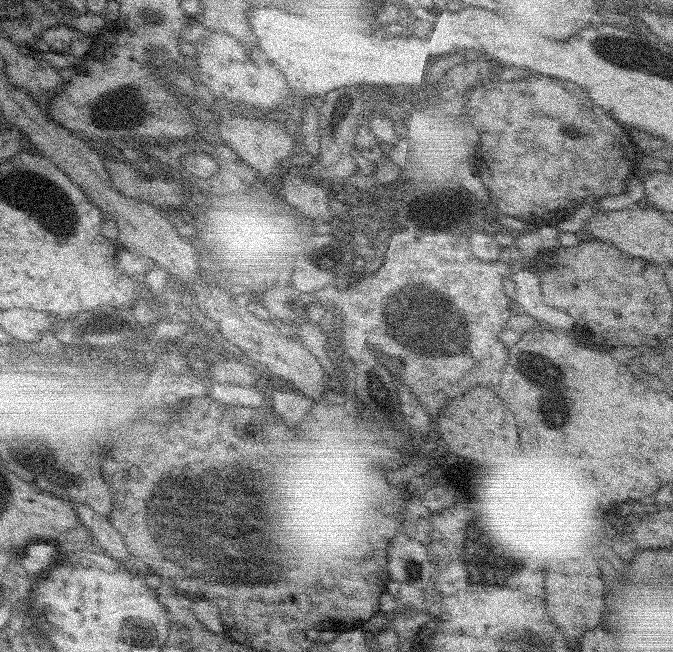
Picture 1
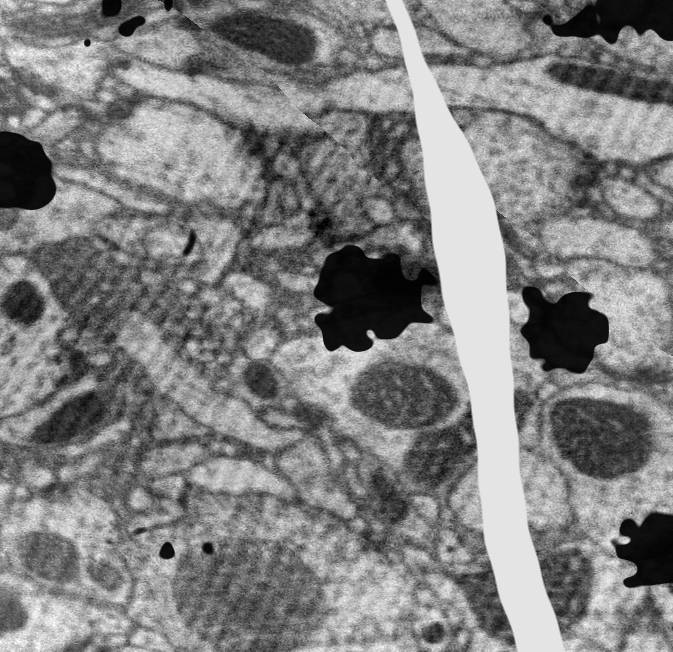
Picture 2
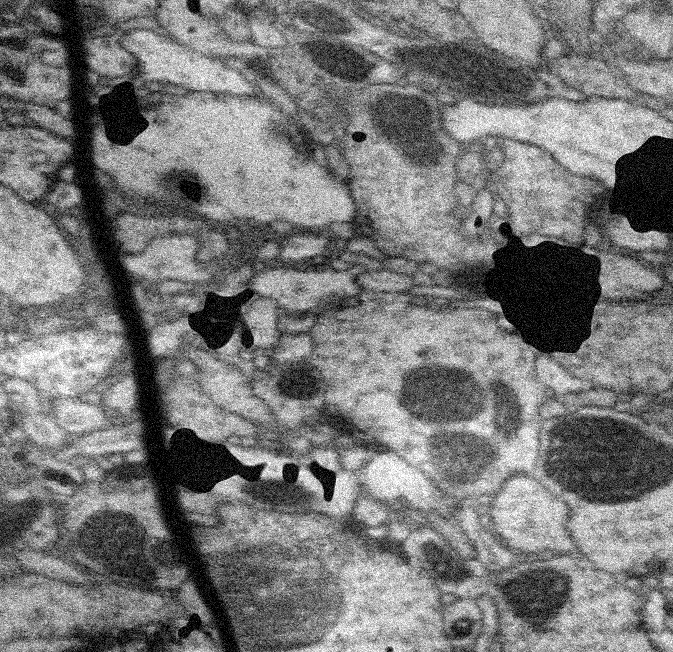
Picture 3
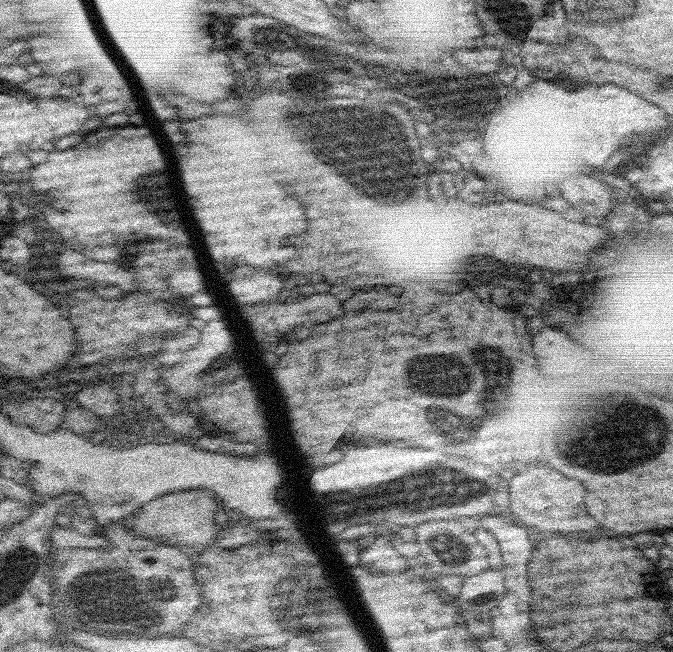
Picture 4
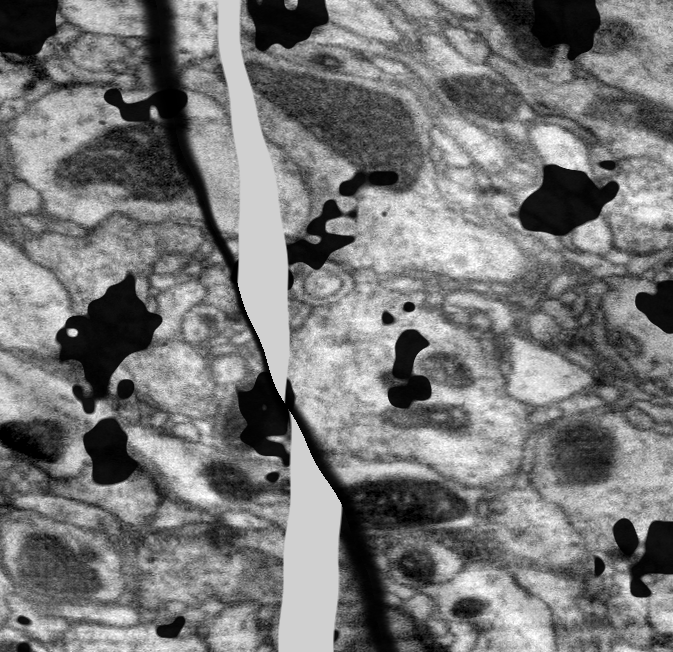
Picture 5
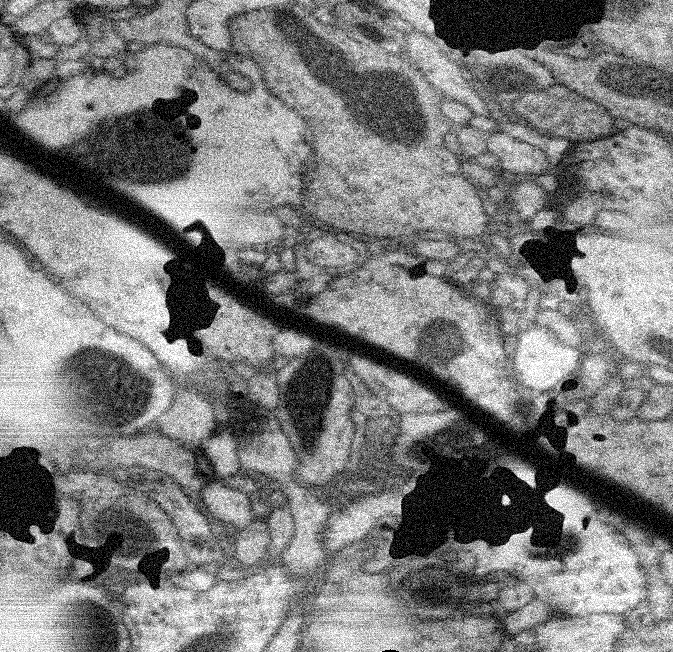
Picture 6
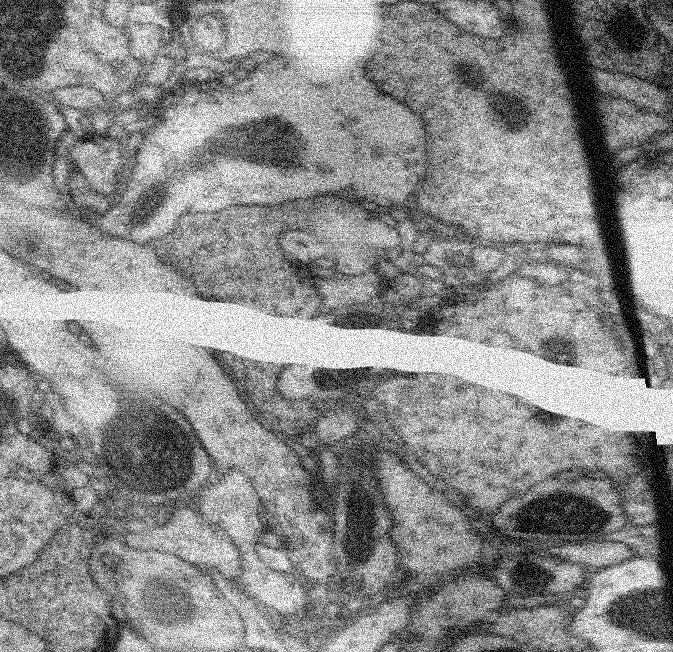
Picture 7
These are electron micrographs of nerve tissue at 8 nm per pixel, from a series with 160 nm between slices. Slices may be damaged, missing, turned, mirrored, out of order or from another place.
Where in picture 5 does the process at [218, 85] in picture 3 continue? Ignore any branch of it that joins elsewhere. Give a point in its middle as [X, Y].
[114, 12]

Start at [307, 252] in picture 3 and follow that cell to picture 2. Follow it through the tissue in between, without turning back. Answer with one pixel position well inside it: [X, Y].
[296, 229]

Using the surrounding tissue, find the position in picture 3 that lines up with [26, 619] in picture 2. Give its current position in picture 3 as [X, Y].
[76, 595]

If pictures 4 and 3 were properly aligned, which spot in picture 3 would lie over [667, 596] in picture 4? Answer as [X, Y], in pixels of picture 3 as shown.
[648, 637]

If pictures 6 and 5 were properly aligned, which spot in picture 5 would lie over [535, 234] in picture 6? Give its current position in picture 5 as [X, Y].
[528, 271]

